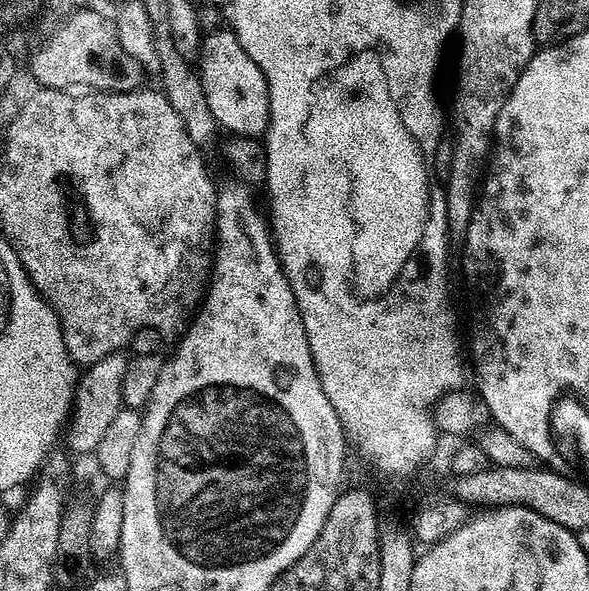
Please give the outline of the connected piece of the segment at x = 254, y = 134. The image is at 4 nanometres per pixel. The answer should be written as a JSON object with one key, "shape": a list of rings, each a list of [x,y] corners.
{"shape":[[[232,30],[225,32],[213,32],[204,37],[201,46],[201,55],[199,57],[199,75],[202,82],[203,94],[206,95],[207,104],[210,107],[211,114],[214,115],[214,122],[217,126],[226,128],[227,131],[233,132],[237,138],[261,138],[265,135],[265,130],[269,126],[269,91],[265,75],[251,62],[247,50],[239,42],[239,38]]]}

